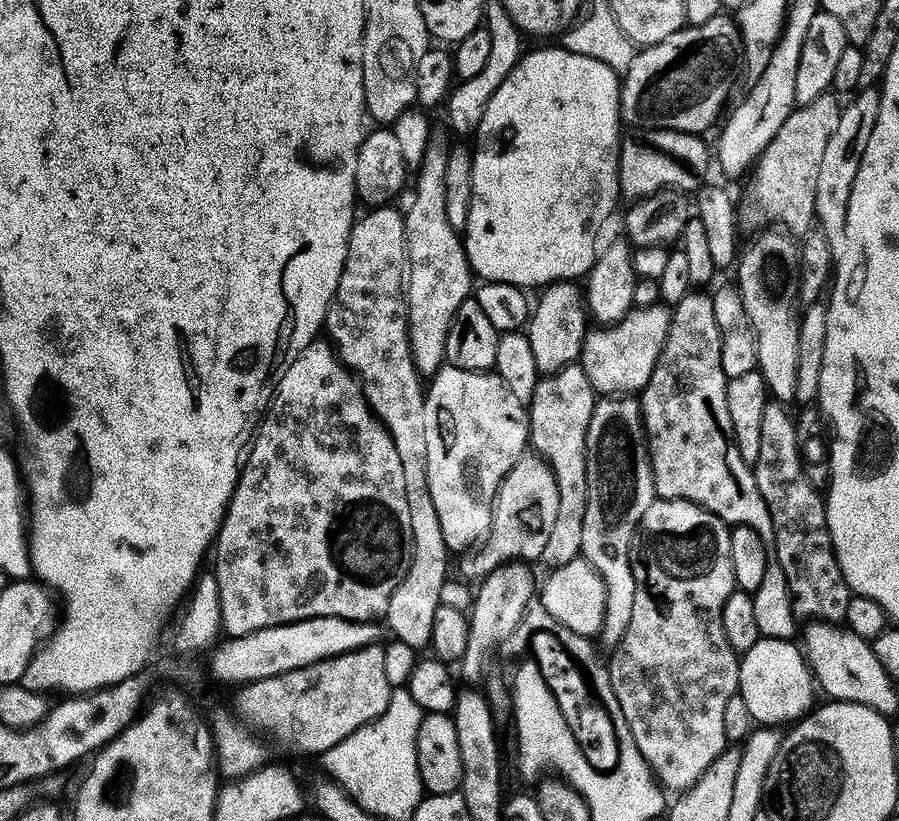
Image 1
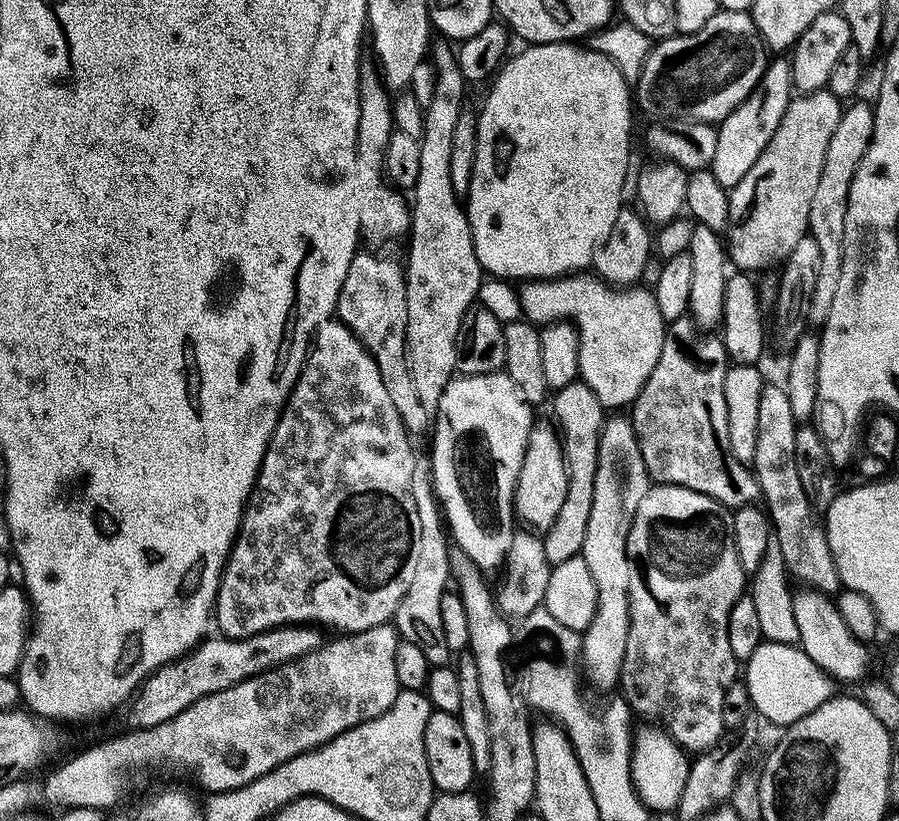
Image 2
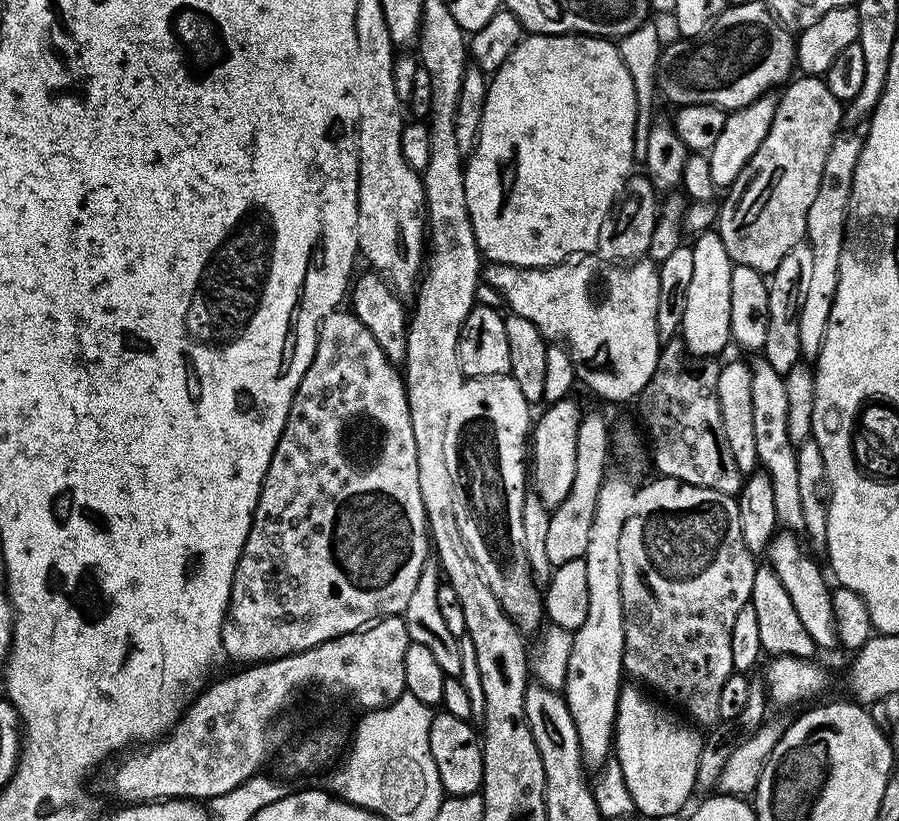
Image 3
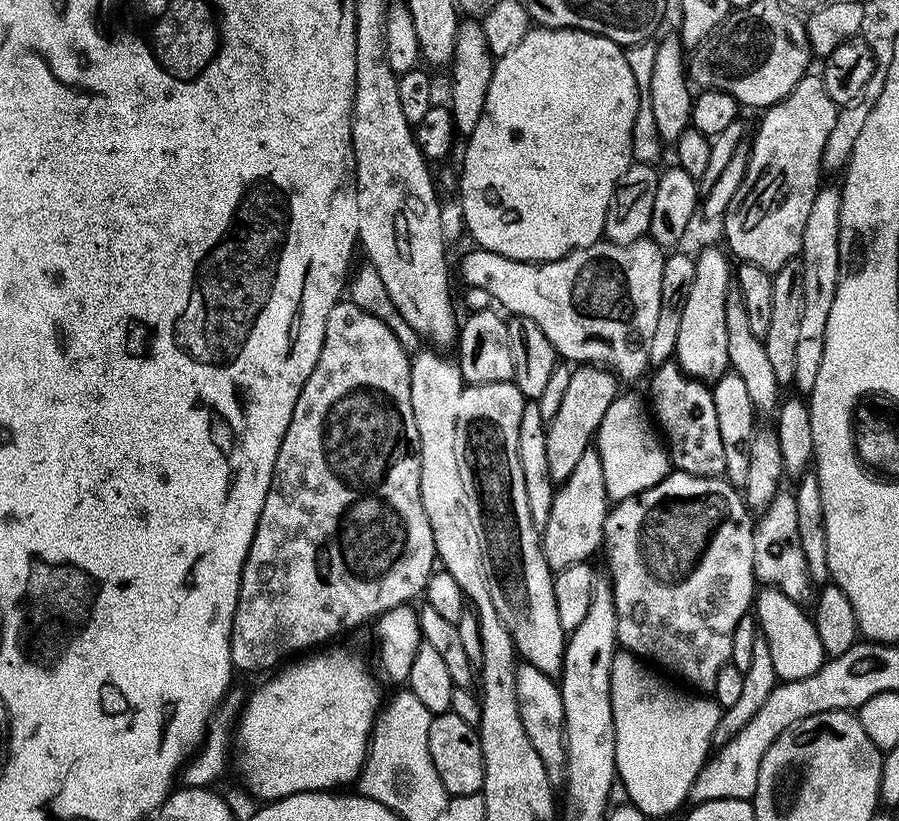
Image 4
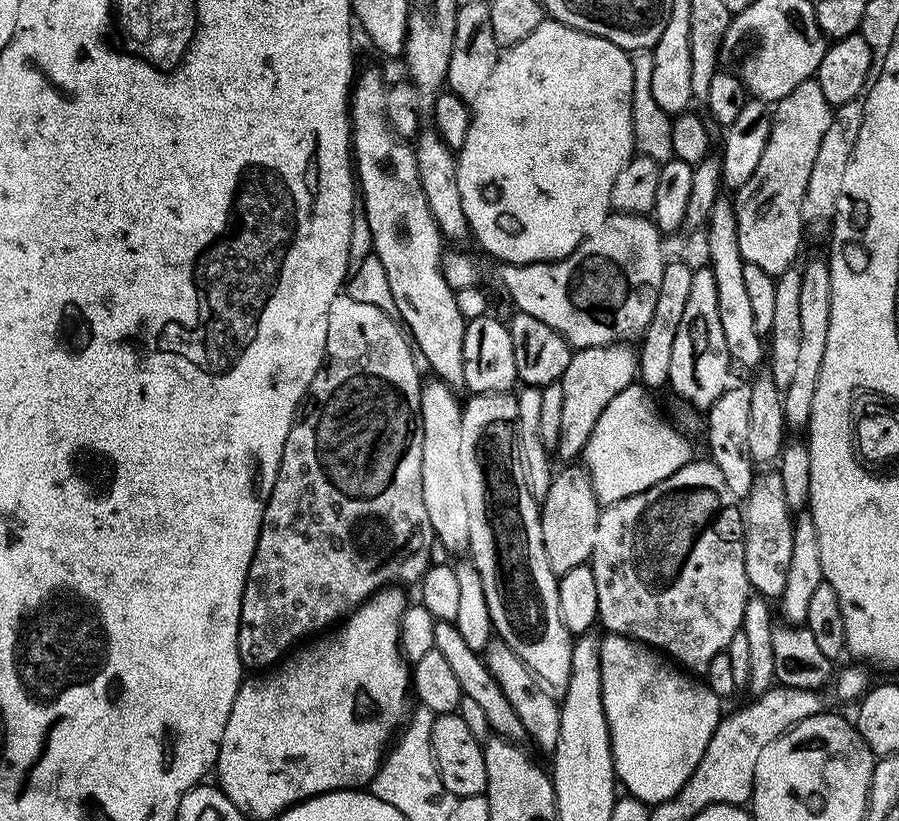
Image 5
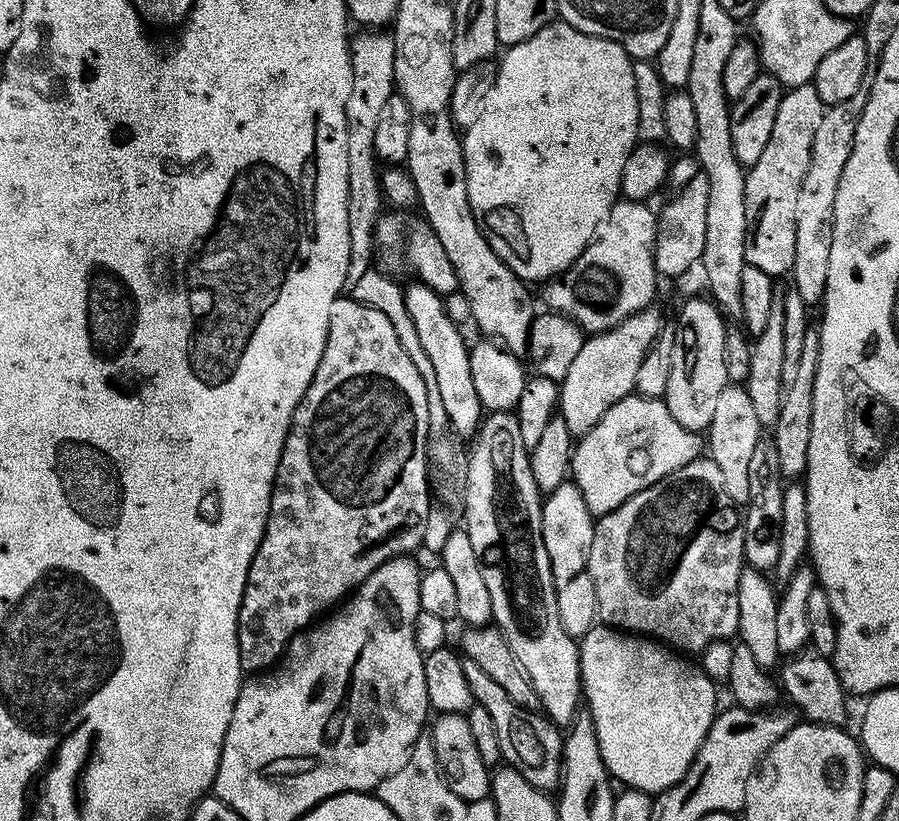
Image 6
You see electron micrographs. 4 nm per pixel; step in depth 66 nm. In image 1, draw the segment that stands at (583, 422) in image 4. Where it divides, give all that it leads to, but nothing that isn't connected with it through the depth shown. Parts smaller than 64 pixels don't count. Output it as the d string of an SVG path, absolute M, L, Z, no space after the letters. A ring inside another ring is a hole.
M525 454L505 474L504 481L498 486L492 503L492 526L482 543L475 550L465 551L459 557L459 575L465 581L476 582L490 575L498 566L507 564L509 560L539 561L546 550L554 518L558 518L558 482L554 478L552 467L547 459L539 455Z

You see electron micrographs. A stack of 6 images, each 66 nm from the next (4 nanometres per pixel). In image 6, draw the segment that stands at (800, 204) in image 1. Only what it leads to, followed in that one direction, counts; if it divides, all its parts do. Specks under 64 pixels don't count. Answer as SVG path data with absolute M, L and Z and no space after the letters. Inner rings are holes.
M812 82L789 88L780 97L774 130L770 142L762 150L762 158L747 169L744 178L744 205L746 206L745 264L758 266L774 278L787 277L792 270L795 252L795 220L798 190L811 160L811 146L818 124L822 121L826 105L818 96Z

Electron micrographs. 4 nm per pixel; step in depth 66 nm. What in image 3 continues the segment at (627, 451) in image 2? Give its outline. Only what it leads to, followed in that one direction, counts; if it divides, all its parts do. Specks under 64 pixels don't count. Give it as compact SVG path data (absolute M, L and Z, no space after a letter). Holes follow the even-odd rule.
M609 474L604 477L602 486L600 487L600 493L598 494L598 506L594 510L594 522L590 526L590 542L586 546L586 554L584 555L584 561L586 562L586 587L590 589L590 607L586 610L586 619L582 621L582 626L578 626L574 635L571 637L572 648L567 649L568 653L568 665L566 666L566 674L564 675L564 687L562 689L562 695L568 709L570 710L570 718L574 718L574 726L578 730L578 742L580 743L580 757L584 760L585 765L589 769L599 769L601 765L609 759L610 753L614 748L614 737L616 734L616 707L618 706L618 698L620 697L620 689L622 687L622 681L625 679L626 673L624 670L624 615L622 614L622 557L618 554L618 538L622 538L622 526L626 522L626 518L630 514L630 510L634 506L634 498L636 497L637 485L631 484L624 476L615 476L615 474Z

